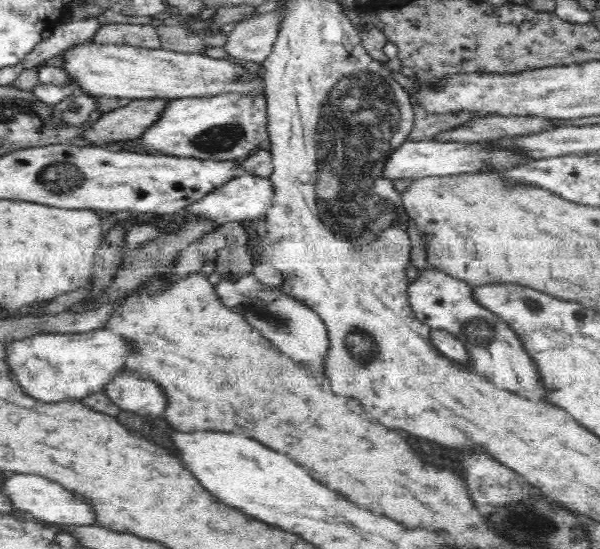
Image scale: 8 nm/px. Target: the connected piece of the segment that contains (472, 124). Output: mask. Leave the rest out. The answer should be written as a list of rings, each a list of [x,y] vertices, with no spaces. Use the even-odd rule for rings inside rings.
[[[478,116],[463,126],[457,126],[447,132],[439,132],[433,138],[445,142],[481,142],[499,140],[505,136],[523,136],[537,134],[543,130],[557,127],[555,121],[539,116]]]

